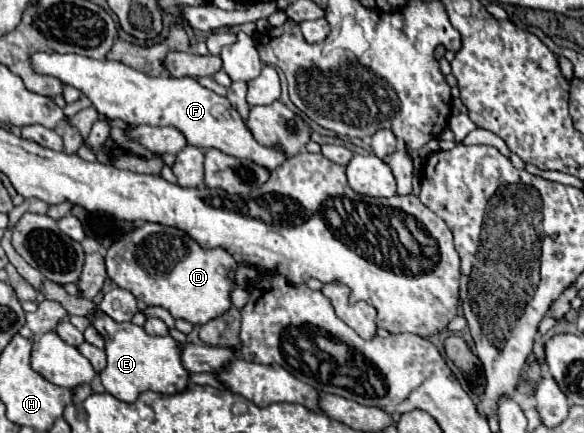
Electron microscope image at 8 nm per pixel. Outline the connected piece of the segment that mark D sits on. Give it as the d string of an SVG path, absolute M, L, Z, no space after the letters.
M142 224L142 226L134 228L132 232L120 236L108 248L108 254L106 254L108 278L116 286L130 290L146 306L162 306L174 318L184 318L186 322L190 322L194 326L202 326L202 324L222 316L232 306L230 292L234 288L234 284L232 284L234 268L236 268L236 260L222 248L204 250L190 236L184 236L184 232L180 232L178 228L164 228L162 224Z

